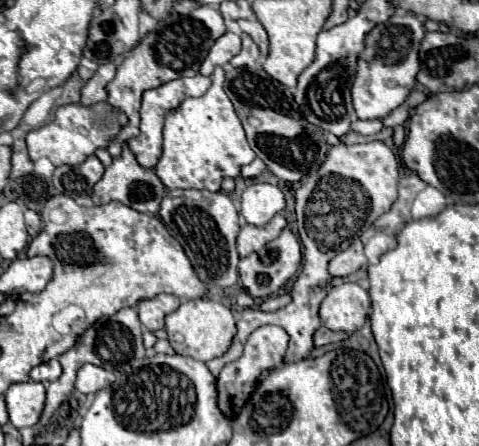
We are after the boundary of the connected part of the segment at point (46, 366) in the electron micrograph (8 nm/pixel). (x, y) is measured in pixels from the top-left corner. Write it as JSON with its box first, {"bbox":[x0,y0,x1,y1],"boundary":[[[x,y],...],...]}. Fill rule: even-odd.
{"bbox":[31,358,61,384],"boundary":[[[53,358],[49,362],[43,362],[43,364],[39,364],[31,370],[31,380],[43,382],[43,384],[49,384],[49,382],[57,380],[59,376],[61,376],[61,364],[59,364],[57,358]]]}

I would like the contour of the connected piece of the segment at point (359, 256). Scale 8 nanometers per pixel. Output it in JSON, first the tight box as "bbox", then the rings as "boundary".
{"bbox":[329,240,365,276],"boundary":[[[357,240],[345,252],[337,254],[329,262],[329,272],[331,272],[331,276],[349,276],[349,274],[357,272],[363,264],[365,264],[363,244],[361,244],[361,240]]]}

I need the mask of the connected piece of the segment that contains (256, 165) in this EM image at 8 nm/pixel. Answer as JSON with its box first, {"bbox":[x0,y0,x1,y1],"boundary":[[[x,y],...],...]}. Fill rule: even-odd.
{"bbox":[241,158,265,180],"boundary":[[[255,158],[251,164],[245,164],[245,168],[241,168],[241,178],[249,180],[249,178],[255,178],[255,176],[259,176],[259,174],[263,174],[263,172],[265,172],[263,160]]]}

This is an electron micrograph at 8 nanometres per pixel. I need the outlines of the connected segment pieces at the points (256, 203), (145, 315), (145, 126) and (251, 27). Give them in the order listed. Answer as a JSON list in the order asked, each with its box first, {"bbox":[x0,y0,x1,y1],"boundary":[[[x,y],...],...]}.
[{"bbox":[241,184,285,226],"boundary":[[[251,184],[241,198],[241,214],[249,224],[265,226],[277,212],[285,210],[285,194],[277,184]]]},{"bbox":[139,294,179,332],"boundary":[[[157,294],[151,300],[141,300],[139,302],[139,320],[141,324],[155,332],[165,326],[165,316],[169,312],[175,312],[179,308],[179,298],[173,294]]]},{"bbox":[129,76,211,168],"boundary":[[[193,76],[193,78],[179,78],[179,80],[173,80],[173,82],[167,82],[155,90],[147,90],[143,94],[143,104],[141,104],[141,134],[131,138],[129,140],[129,148],[135,152],[139,164],[143,166],[149,166],[153,168],[161,156],[161,132],[163,132],[163,118],[165,118],[165,112],[169,108],[177,108],[185,98],[189,96],[201,96],[207,92],[211,84],[211,76]]]},{"bbox":[237,20,267,56],"boundary":[[[237,20],[237,24],[245,34],[249,34],[255,40],[255,44],[261,50],[261,56],[267,56],[267,32],[261,26],[261,22],[259,20]]]}]

